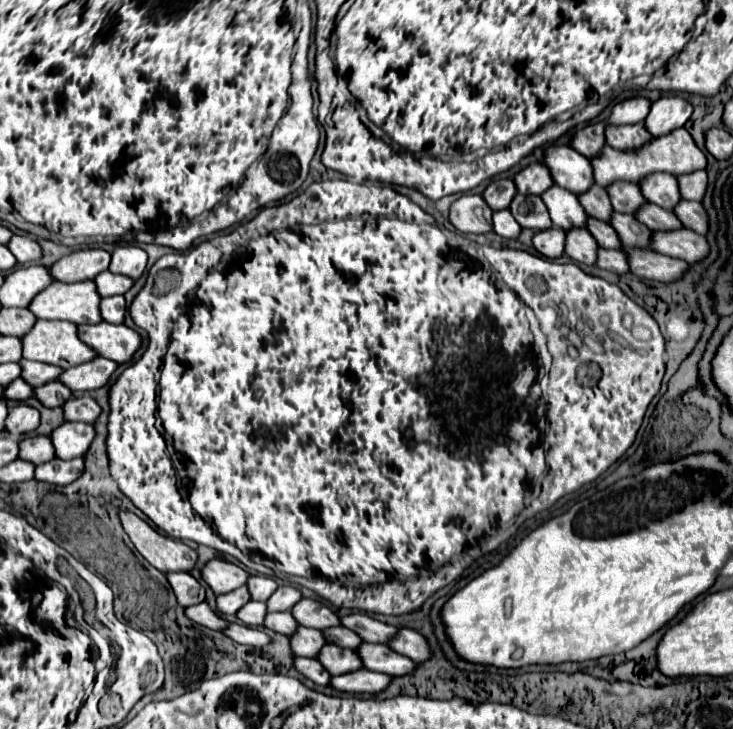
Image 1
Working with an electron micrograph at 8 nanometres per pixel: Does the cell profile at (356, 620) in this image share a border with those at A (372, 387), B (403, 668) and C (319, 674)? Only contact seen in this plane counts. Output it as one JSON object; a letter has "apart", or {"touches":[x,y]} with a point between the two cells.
{"A":{"touches":[360,611]},"B":{"touches":[372,642]},"C":"apart"}

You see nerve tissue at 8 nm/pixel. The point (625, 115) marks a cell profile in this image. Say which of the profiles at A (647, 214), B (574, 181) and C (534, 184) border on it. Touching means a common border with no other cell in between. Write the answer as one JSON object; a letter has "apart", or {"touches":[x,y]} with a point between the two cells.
{"A":"apart","B":"apart","C":"apart"}

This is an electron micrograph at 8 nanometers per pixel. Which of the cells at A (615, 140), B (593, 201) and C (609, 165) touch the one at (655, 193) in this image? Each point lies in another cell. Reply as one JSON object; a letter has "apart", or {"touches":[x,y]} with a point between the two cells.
{"A":"apart","B":"apart","C":{"touches":[657,172]}}

